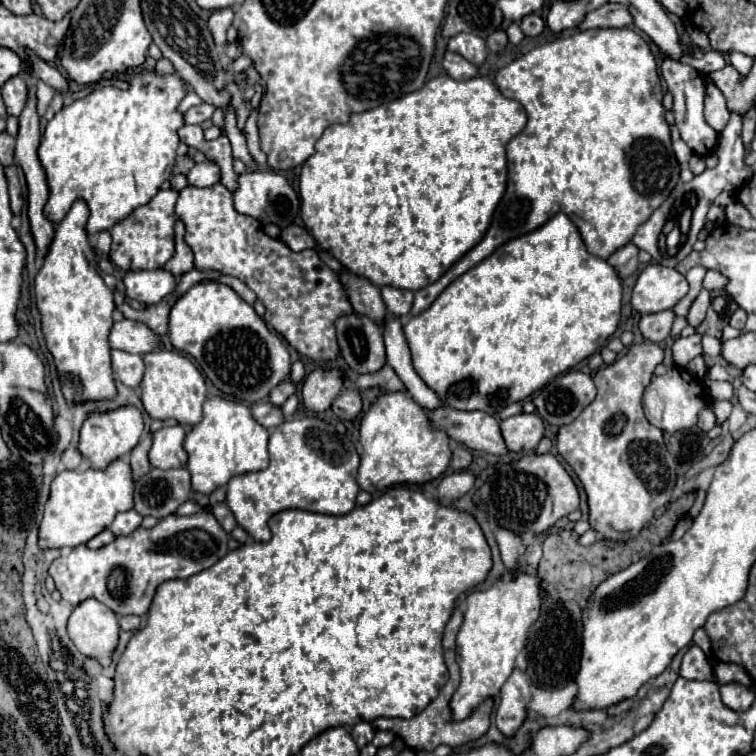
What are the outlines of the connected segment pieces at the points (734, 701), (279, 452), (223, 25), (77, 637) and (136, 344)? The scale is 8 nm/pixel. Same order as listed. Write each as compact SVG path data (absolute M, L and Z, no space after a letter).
M739 682L721 684L719 692L721 692L723 704L733 710L747 710L755 700L755 690L751 690L749 686L743 686Z
M305 416L305 418L295 418L283 422L279 428L273 430L269 438L269 466L259 472L247 472L239 474L229 480L227 484L227 506L233 510L237 524L247 530L257 542L267 542L271 538L271 530L267 526L267 520L281 510L287 508L301 508L301 510L311 510L311 512L321 512L321 514L347 514L355 508L355 498L359 492L357 486L357 468L359 468L359 454L351 440L347 436L341 436L335 426L329 422L315 418L315 416Z
M223 8L223 10L211 12L209 30L211 30L211 34L213 34L217 44L225 46L225 32L231 26L231 22L233 22L233 10L231 8Z
M85 600L69 618L69 638L77 650L97 660L103 668L111 664L111 656L119 644L119 624L115 612L97 600Z
M135 320L115 322L109 334L111 348L131 354L147 354L157 346L157 342L157 336L145 324Z

